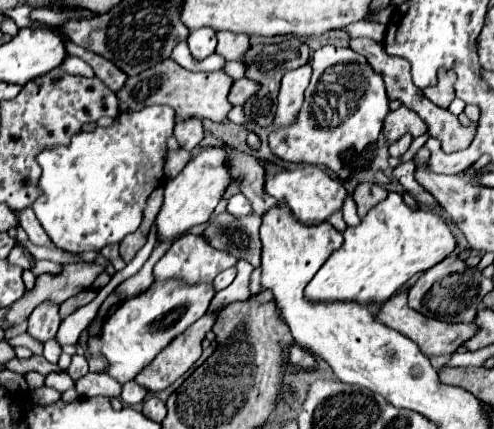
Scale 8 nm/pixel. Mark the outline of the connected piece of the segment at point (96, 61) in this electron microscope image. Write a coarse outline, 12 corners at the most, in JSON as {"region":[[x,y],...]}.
{"region":[[72,44],[70,56],[78,56],[94,68],[114,93],[124,86],[126,74],[110,60]]}

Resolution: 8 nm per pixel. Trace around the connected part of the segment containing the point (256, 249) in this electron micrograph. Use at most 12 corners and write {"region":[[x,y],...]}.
{"region":[[212,216],[206,242],[260,266],[260,216]]}

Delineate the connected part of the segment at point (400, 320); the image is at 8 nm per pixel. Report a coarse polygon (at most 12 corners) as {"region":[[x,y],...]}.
{"region":[[409,289],[376,320],[414,340],[426,356],[452,354],[476,322],[440,322],[408,308]]}

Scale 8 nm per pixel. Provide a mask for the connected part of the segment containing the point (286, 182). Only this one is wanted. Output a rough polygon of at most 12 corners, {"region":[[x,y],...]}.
{"region":[[318,166],[268,176],[264,192],[302,222],[342,208],[344,186]]}

